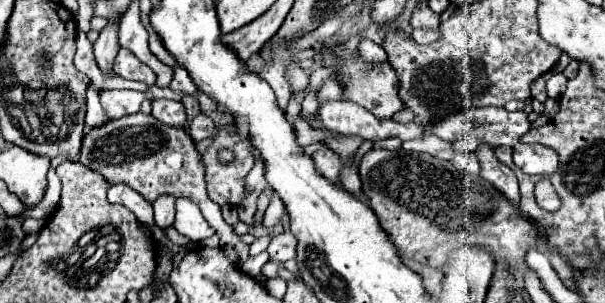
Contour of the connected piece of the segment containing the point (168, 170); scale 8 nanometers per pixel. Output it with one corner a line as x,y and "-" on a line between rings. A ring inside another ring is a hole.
145,113
111,119
103,127
91,129
83,137
79,161
85,167
101,173
109,183
127,183
149,203
153,203
161,195
193,199
207,223
217,231
225,255
235,265
241,265
249,257
249,245
245,245
241,237
233,233
231,225
227,225
221,217
221,207
209,199
205,189
205,167
201,165
195,143
183,127
169,127
157,121
153,115

